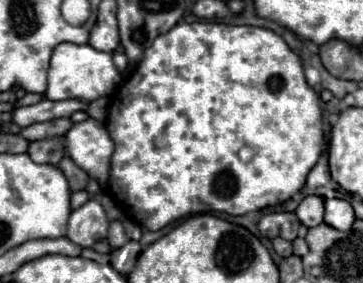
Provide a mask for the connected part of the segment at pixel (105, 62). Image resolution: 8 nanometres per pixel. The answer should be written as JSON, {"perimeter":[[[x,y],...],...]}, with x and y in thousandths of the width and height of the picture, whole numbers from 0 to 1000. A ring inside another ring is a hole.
{"perimeter":[[[168,152],[152,166],[140,194],[135,237],[135,307],[124,343],[140,357],[174,350],[218,350],[229,364],[251,364],[284,336],[306,336],[333,300],[333,265],[311,230],[306,187],[267,180],[245,159],[207,159],[207,152]]]}

